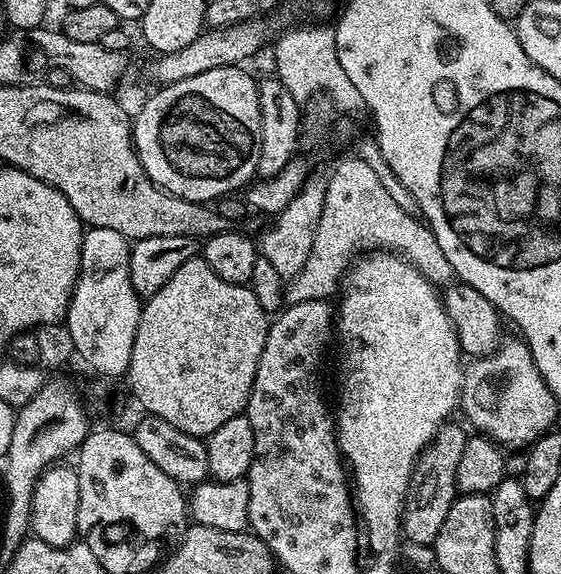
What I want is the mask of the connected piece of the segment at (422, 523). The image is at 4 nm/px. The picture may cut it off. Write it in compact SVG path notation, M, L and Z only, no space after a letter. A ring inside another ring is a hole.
M446 423L437 431L437 437L421 451L413 468L409 492L405 495L405 512L401 516L401 530L408 543L410 540L413 544L432 545L439 534L439 526L443 526L443 518L447 518L447 510L451 510L459 495L457 467L459 458L463 458L467 432L453 423Z

